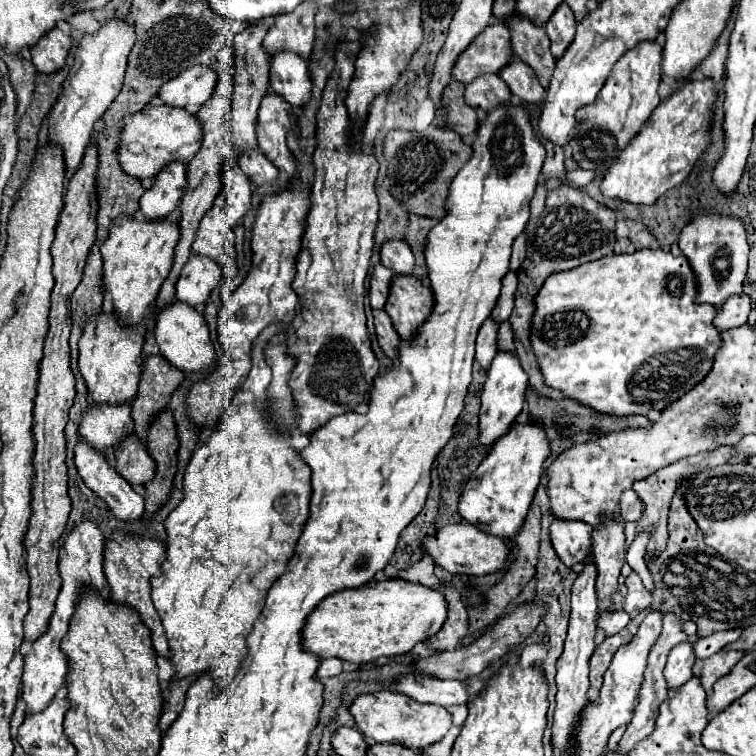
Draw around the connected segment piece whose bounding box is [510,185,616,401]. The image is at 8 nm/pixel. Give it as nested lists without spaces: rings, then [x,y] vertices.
[[[560,185],[546,195],[546,207],[540,213],[538,219],[530,219],[528,223],[528,251],[526,259],[522,261],[518,269],[518,291],[516,291],[516,305],[514,313],[510,317],[512,329],[514,329],[514,343],[520,357],[520,363],[524,371],[528,373],[530,385],[538,395],[544,395],[548,399],[560,401],[566,399],[562,391],[552,389],[544,383],[544,377],[540,373],[536,355],[532,351],[530,343],[530,329],[532,329],[532,315],[536,311],[536,295],[542,289],[544,281],[558,271],[568,271],[574,267],[580,267],[580,263],[590,263],[596,259],[602,259],[606,255],[612,255],[614,249],[614,223],[616,217],[610,209],[594,201],[584,193],[584,189],[570,189],[566,185]]]

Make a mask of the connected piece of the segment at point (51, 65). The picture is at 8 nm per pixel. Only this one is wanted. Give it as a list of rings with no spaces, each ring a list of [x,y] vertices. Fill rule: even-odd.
[[[60,29],[48,31],[48,35],[44,37],[46,39],[40,39],[40,43],[30,49],[32,63],[42,73],[56,73],[66,65],[72,39],[70,35],[64,35]]]

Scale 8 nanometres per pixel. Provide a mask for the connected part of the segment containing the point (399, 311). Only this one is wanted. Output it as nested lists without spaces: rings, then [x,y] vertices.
[[[396,275],[392,279],[390,297],[384,311],[390,315],[400,337],[404,341],[410,341],[416,335],[420,323],[424,325],[428,315],[432,315],[432,301],[434,297],[430,287],[426,287],[420,279],[414,275]]]

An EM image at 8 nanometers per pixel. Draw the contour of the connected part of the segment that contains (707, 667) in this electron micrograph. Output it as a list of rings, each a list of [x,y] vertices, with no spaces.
[[[718,651],[708,659],[698,659],[694,665],[694,675],[700,679],[706,695],[712,695],[712,687],[718,679],[728,675],[732,667],[742,659],[742,651]]]

